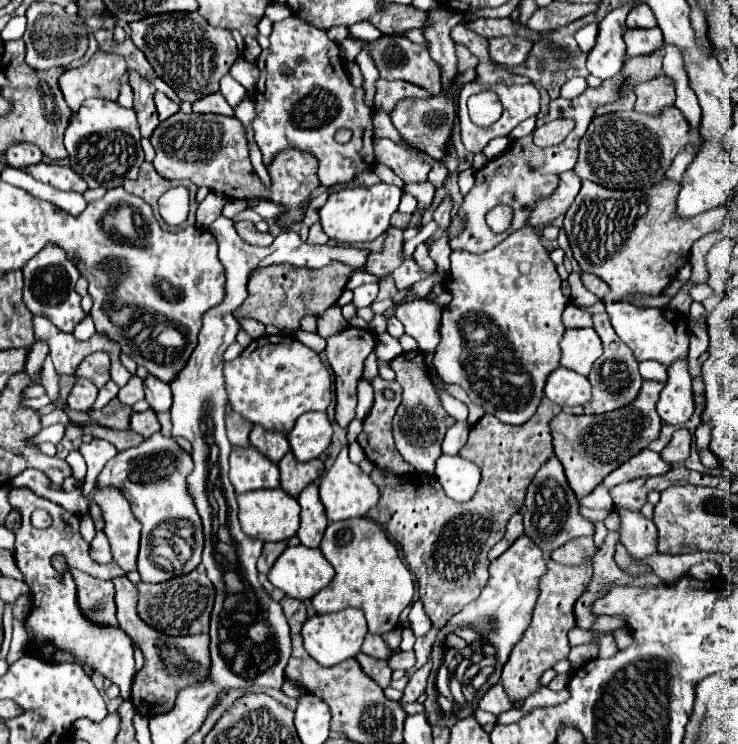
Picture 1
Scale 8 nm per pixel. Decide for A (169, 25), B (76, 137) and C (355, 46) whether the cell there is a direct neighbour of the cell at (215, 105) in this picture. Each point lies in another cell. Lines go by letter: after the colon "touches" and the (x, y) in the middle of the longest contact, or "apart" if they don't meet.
A: touches (206, 95)
B: apart
C: apart

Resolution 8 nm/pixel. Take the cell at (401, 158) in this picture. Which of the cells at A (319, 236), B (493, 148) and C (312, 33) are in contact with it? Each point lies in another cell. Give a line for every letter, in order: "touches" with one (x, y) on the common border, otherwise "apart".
A: apart
B: apart
C: touches (373, 151)

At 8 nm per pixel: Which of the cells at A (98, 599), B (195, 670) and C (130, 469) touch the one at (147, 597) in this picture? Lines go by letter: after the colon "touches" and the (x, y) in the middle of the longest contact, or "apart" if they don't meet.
A: apart
B: touches (156, 629)
C: touches (156, 582)

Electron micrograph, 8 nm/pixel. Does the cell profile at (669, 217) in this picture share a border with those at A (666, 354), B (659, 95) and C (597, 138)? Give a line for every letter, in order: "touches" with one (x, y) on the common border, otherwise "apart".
A: touches (618, 301)
B: apart
C: touches (622, 189)

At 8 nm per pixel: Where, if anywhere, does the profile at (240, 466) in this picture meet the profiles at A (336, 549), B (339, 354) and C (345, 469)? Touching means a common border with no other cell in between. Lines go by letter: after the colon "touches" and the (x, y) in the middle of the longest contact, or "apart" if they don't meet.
A: apart
B: apart
C: apart

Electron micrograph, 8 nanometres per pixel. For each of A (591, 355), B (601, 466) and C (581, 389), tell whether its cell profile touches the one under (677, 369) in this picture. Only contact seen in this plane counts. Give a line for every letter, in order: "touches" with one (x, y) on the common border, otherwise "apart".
A: apart
B: touches (656, 404)
C: apart

